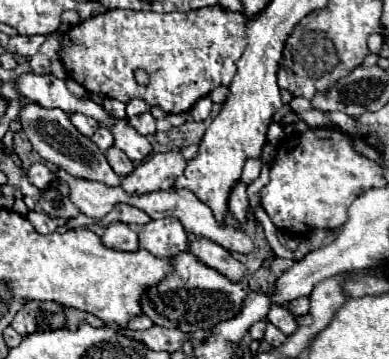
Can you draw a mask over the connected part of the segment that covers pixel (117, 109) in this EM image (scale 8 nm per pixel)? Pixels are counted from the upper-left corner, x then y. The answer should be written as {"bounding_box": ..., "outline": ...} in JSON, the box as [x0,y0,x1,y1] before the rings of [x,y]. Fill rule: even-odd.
{"bounding_box":[103,98,125,118],"outline":[[[107,98],[107,100],[103,102],[103,108],[105,108],[109,114],[117,116],[117,118],[125,118],[125,104],[119,102],[119,100],[111,100],[111,98]]]}

